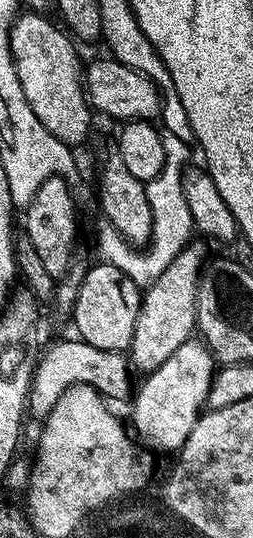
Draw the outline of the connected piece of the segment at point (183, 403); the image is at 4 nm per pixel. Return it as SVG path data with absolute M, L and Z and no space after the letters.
M192 339L181 343L161 367L142 378L143 386L138 386L134 394L135 406L131 409L130 424L135 424L134 432L144 437L155 449L178 451L189 439L193 427L199 422L207 405L207 396L217 372L217 362L211 350L202 340Z

